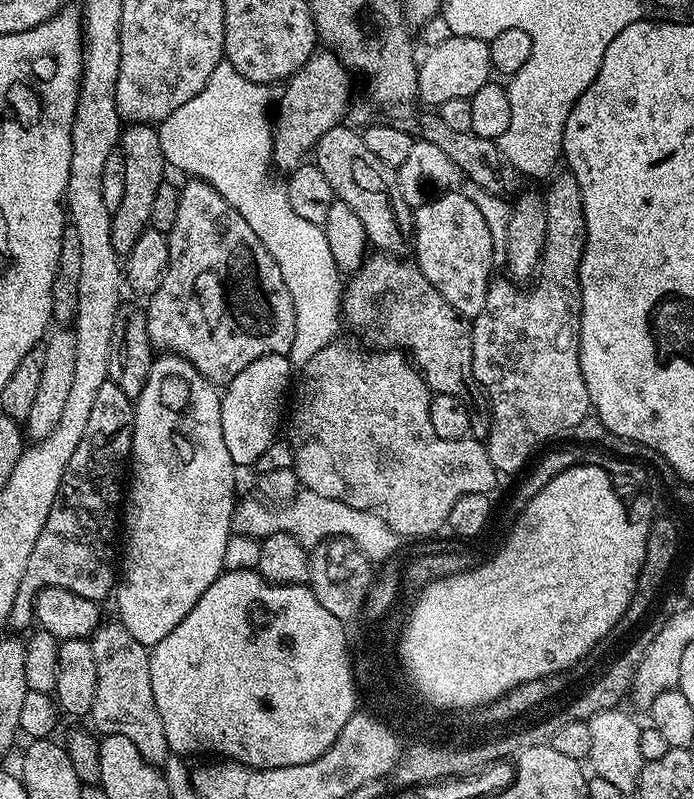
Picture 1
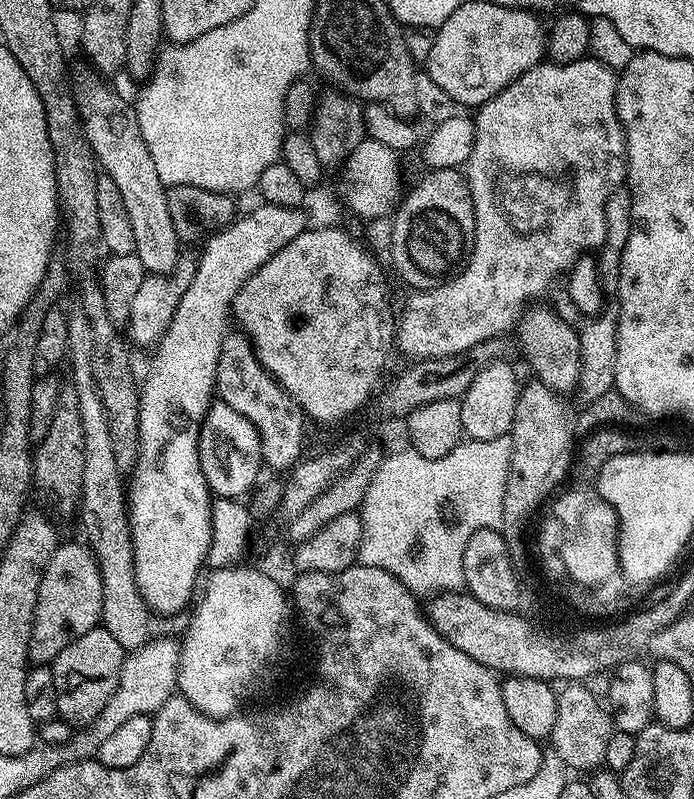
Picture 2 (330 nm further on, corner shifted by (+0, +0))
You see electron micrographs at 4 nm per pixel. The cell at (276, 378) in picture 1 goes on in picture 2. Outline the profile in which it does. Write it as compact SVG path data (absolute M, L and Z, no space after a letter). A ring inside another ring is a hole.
M219 402L208 407L206 418L200 427L198 458L202 462L202 474L213 497L222 500L240 500L257 487L262 469L262 446L258 430L238 410Z

